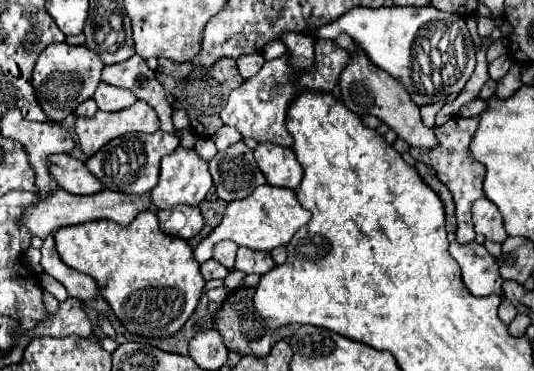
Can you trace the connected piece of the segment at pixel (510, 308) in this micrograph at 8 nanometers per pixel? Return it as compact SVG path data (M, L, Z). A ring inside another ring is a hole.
M503 300L501 306L499 306L499 318L501 318L501 322L505 326L509 326L509 322L515 318L515 314L517 314L517 308L509 300Z

